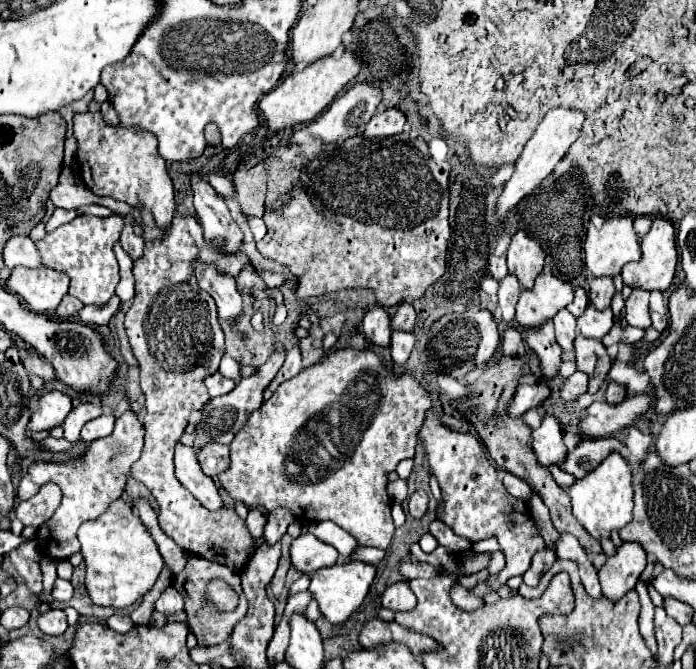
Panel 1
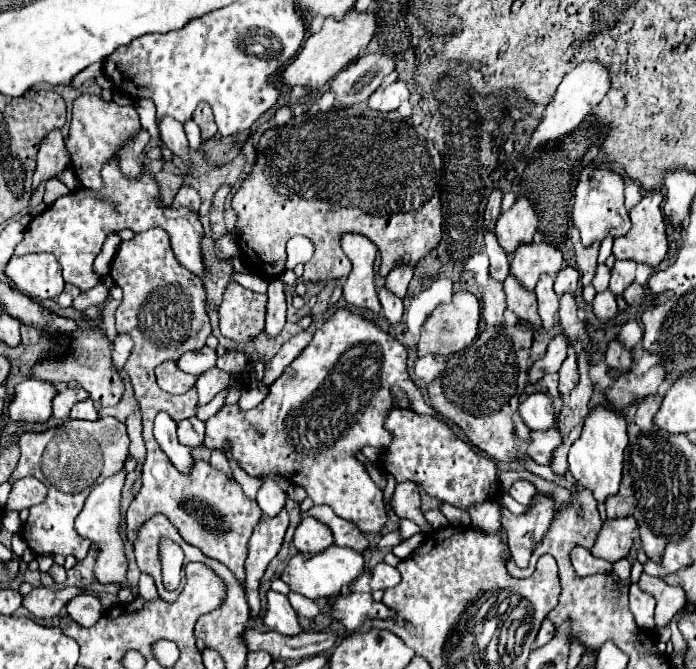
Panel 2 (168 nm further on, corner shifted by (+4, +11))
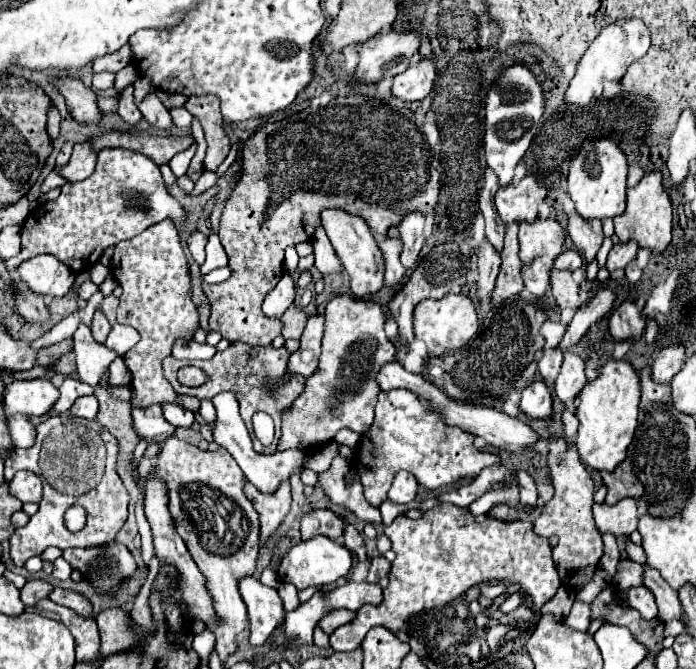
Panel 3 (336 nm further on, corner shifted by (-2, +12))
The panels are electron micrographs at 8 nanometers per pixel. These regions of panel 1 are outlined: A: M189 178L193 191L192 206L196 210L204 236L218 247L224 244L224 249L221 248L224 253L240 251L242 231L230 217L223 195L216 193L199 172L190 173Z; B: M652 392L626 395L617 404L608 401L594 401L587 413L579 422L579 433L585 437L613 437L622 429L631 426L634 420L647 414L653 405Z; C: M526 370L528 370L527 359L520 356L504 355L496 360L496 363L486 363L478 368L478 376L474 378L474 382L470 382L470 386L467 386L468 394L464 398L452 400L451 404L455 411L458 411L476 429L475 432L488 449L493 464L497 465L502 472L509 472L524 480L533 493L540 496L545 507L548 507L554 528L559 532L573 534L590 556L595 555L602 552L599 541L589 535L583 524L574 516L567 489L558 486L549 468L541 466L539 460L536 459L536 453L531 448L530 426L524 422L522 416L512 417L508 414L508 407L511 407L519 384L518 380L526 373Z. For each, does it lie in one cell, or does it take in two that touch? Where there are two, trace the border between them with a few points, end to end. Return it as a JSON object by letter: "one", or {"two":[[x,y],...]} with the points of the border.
{"A":"one","B":"one","C":"one"}

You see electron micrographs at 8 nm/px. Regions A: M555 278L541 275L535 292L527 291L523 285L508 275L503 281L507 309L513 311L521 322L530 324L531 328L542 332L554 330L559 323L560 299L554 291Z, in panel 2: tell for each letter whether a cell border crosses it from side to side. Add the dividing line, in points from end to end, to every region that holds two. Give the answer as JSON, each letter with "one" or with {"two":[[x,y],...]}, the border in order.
{"A":{"two":[[535,292],[537,311],[541,318],[543,329]]}}

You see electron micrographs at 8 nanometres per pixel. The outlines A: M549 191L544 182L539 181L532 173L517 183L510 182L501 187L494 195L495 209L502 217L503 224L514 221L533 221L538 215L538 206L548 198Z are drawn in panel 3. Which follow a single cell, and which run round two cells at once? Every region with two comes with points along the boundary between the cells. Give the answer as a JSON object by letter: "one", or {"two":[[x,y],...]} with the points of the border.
{"A":"one"}

